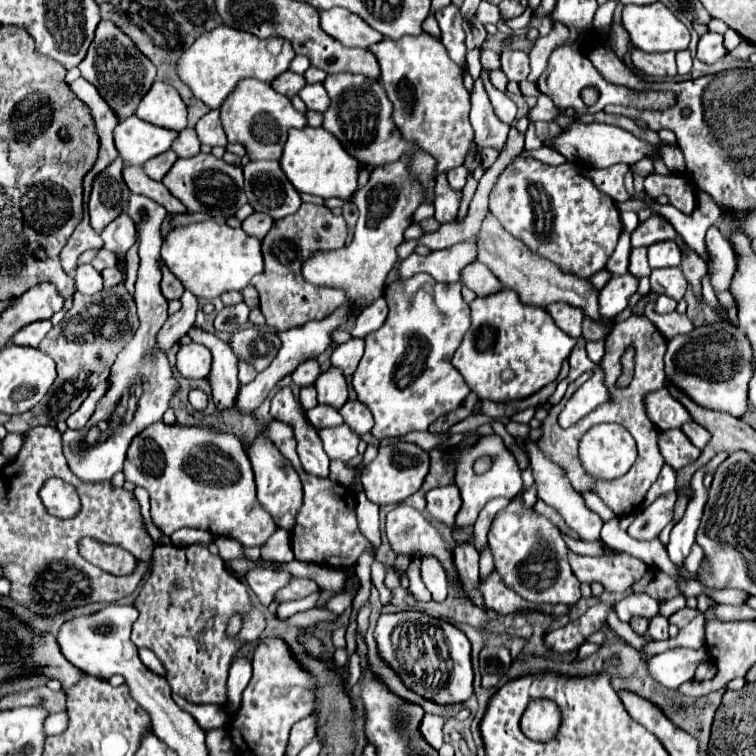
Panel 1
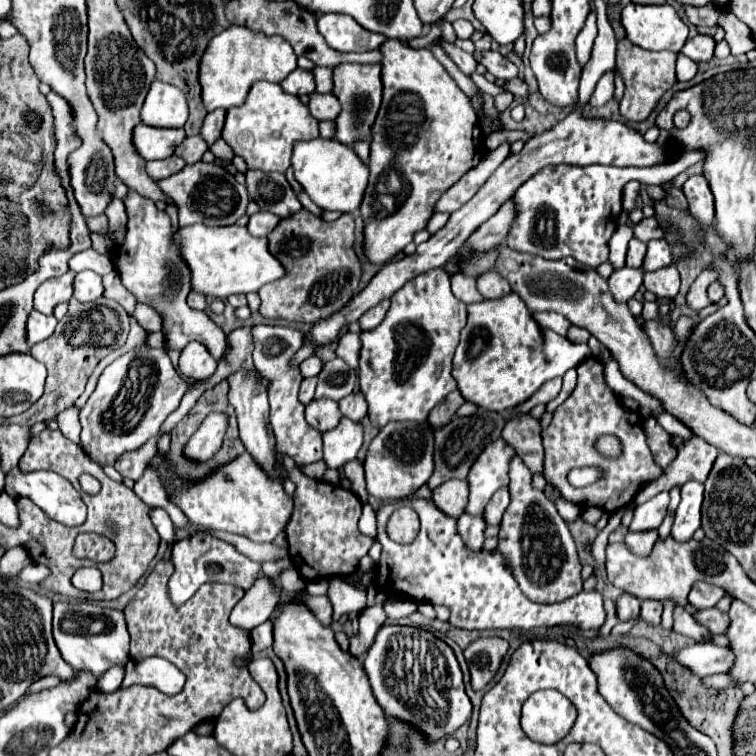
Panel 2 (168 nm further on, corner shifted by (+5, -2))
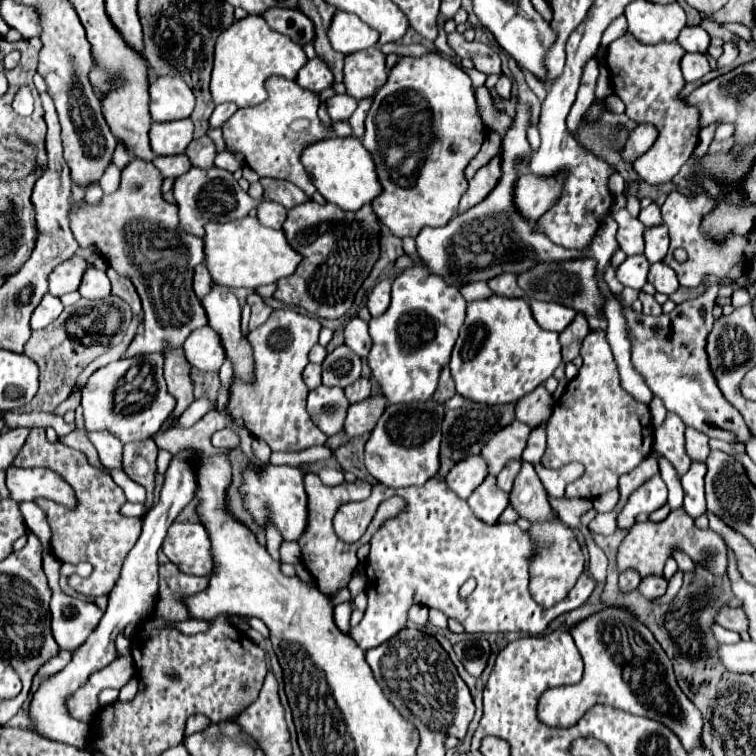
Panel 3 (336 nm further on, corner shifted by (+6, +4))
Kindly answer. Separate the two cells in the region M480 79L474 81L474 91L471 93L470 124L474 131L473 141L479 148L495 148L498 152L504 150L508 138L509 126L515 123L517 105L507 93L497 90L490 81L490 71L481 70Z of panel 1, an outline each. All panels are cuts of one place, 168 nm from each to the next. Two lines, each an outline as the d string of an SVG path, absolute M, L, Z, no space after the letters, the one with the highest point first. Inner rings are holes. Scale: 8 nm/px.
M481 70L480 79L485 89L487 98L490 99L491 106L498 119L506 125L513 125L516 119L517 105L507 93L497 90L490 81L490 71Z
M481 79L474 81L469 119L474 131L473 141L479 148L495 148L498 152L504 150L509 125L504 124L494 113Z

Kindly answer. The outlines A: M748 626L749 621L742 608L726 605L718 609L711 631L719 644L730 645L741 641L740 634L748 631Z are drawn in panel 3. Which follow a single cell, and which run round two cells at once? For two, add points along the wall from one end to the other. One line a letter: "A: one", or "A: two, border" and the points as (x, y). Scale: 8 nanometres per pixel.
A: two, border (714, 623), (727, 629), (739, 635)

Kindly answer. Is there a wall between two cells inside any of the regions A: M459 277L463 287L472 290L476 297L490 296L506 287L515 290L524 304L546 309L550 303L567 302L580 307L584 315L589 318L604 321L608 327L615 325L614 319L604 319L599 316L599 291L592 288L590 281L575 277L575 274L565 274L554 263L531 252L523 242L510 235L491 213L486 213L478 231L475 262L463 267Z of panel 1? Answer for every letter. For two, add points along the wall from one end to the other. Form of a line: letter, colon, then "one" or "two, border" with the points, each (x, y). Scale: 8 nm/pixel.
A: two, border (475, 261), (483, 263), (503, 286)

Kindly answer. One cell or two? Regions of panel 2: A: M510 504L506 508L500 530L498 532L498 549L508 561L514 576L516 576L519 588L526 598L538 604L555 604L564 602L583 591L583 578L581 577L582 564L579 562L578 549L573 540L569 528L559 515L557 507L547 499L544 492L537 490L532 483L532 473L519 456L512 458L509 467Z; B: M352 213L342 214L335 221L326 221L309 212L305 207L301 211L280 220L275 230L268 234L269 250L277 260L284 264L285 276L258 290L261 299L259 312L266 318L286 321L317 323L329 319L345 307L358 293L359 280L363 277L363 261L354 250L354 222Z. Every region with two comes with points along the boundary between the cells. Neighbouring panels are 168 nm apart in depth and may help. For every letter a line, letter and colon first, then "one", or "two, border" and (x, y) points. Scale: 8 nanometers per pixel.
A: one
B: one

